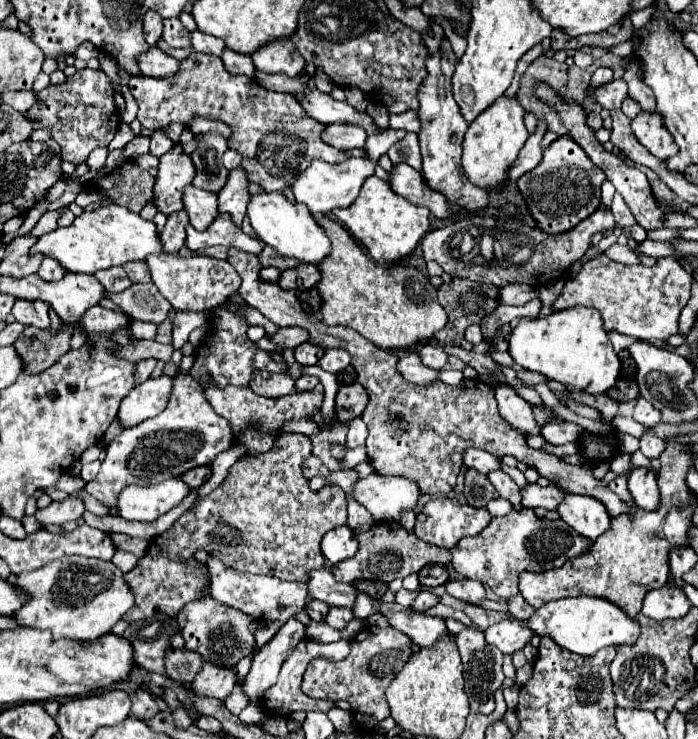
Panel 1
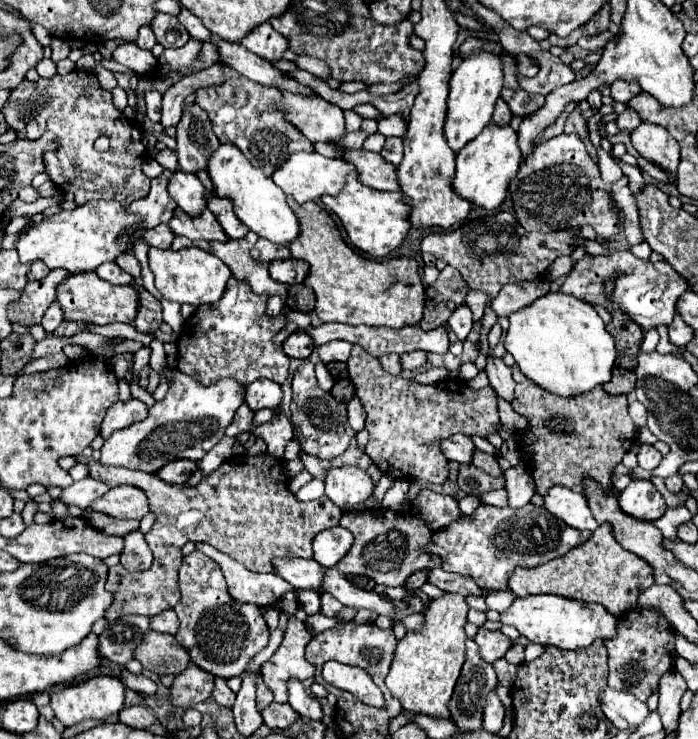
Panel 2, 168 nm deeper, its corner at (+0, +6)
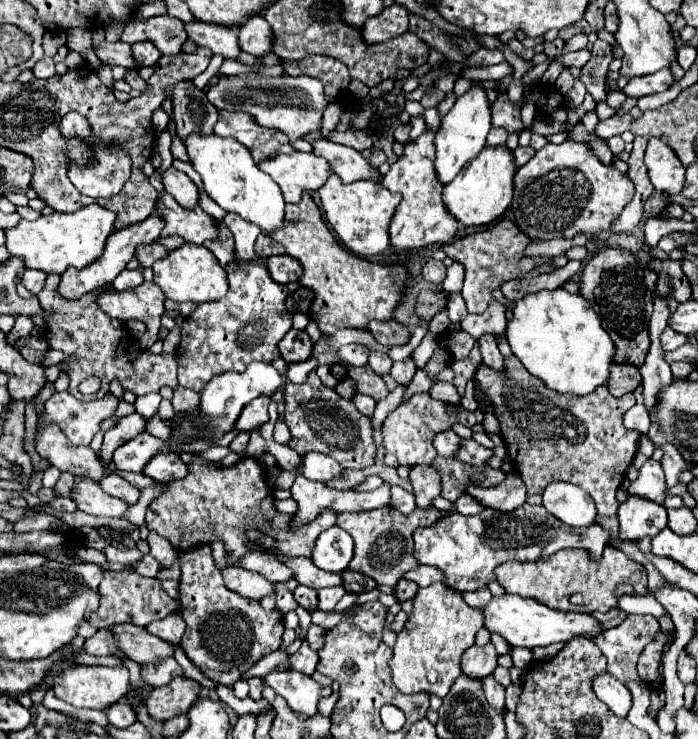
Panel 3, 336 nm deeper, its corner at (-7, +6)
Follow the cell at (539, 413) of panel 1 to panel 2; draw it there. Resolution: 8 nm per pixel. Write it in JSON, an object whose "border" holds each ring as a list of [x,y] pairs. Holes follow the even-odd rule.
{"border":[[[512,366],[512,374],[516,380],[516,398],[512,406],[532,424],[530,430],[522,432],[520,450],[524,452],[528,468],[536,478],[536,492],[544,496],[552,486],[566,486],[574,492],[582,492],[584,476],[592,476],[604,488],[610,488],[610,470],[622,460],[638,436],[638,430],[628,414],[626,396],[612,396],[600,386],[570,398],[554,396],[538,388],[532,380],[526,380],[518,366]]]}

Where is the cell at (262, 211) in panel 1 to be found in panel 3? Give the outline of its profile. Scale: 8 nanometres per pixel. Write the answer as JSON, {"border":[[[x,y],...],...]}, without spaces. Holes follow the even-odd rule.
{"border":[[[195,132],[189,134],[183,144],[187,148],[191,166],[199,172],[203,180],[205,194],[215,200],[223,210],[239,214],[241,218],[257,224],[263,232],[273,232],[283,226],[285,200],[281,196],[281,190],[265,172],[257,168],[251,152],[245,150],[243,144],[233,138],[221,138],[217,134],[205,136]]]}

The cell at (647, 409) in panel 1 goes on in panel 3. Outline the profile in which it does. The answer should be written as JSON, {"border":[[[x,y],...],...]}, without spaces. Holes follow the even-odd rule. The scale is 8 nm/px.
{"border":[[[635,404],[633,408],[629,408],[627,412],[625,412],[625,416],[623,416],[623,426],[627,428],[627,430],[635,430],[635,432],[639,432],[639,434],[647,434],[647,430],[649,430],[649,414],[647,414],[647,410],[645,410],[645,406],[643,404]]]}

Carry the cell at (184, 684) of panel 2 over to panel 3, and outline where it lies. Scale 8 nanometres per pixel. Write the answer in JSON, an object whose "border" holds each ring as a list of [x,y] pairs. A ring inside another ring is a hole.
{"border":[[[177,678],[167,686],[153,688],[145,698],[145,706],[151,718],[165,722],[179,714],[187,714],[193,702],[199,698],[199,692],[201,686],[191,678]]]}

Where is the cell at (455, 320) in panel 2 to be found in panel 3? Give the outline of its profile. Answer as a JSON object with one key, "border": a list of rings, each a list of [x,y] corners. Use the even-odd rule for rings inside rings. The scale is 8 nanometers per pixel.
{"border":[[[451,292],[449,294],[449,300],[447,300],[447,316],[449,316],[451,322],[461,322],[467,316],[465,302],[463,302],[463,298],[461,298],[459,292]]]}

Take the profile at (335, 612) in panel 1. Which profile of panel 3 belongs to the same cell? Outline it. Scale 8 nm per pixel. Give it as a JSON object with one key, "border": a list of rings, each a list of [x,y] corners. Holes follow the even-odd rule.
{"border":[[[343,586],[321,588],[321,590],[317,592],[317,598],[319,598],[319,610],[325,610],[325,612],[333,610],[333,608],[335,608],[335,604],[343,598],[343,594],[345,594]]]}

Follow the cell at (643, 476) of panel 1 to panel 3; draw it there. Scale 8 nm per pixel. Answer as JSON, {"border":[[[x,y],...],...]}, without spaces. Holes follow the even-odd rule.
{"border":[[[629,496],[627,502],[619,506],[619,534],[621,542],[639,542],[643,538],[653,538],[667,526],[667,512],[663,506],[653,504],[643,498]]]}

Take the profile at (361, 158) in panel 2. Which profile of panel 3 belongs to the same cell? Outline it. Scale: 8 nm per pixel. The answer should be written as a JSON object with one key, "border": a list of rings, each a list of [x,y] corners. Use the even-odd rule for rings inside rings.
{"border":[[[319,138],[319,140],[311,142],[311,146],[313,146],[315,156],[329,160],[333,174],[337,174],[341,178],[341,182],[345,182],[345,184],[351,184],[357,180],[375,180],[375,182],[381,180],[381,174],[377,170],[371,170],[367,160],[349,146],[335,144],[327,138]]]}

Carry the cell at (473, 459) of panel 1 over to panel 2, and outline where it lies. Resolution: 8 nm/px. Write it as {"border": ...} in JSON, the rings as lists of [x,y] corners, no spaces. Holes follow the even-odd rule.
{"border":[[[454,434],[450,438],[446,438],[442,442],[442,452],[448,460],[456,460],[456,462],[472,462],[472,456],[476,452],[476,446],[474,442],[468,438],[468,436],[462,436],[462,434]]]}

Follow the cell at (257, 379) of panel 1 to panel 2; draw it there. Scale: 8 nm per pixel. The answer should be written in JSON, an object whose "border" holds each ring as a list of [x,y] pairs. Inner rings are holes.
{"border":[[[256,380],[246,386],[246,404],[252,410],[278,408],[282,402],[282,386],[272,380]]]}

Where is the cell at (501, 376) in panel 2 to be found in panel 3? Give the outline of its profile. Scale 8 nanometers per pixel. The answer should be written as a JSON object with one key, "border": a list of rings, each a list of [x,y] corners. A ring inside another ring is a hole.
{"border":[[[483,334],[479,340],[479,350],[481,350],[481,356],[483,356],[483,364],[487,364],[489,368],[493,370],[503,370],[503,356],[497,348],[497,342],[495,342],[495,336],[493,334]]]}

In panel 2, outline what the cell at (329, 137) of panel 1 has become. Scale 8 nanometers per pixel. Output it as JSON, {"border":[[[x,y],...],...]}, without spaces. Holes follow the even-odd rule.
{"border":[[[284,92],[280,108],[286,110],[286,120],[290,120],[312,142],[334,142],[346,136],[344,112],[322,98]]]}

